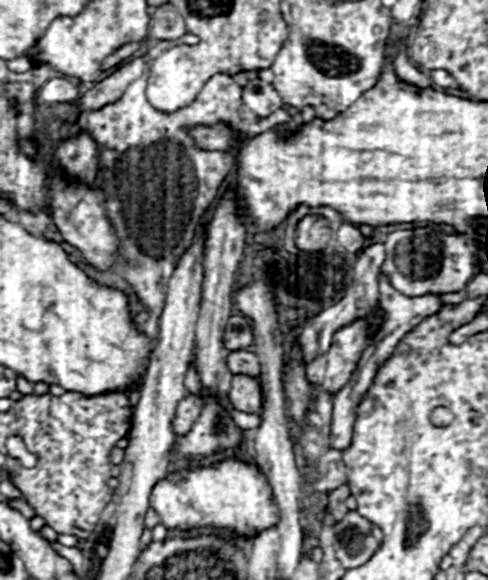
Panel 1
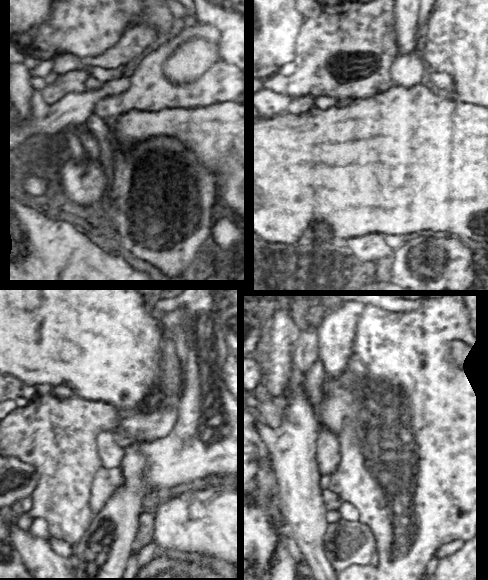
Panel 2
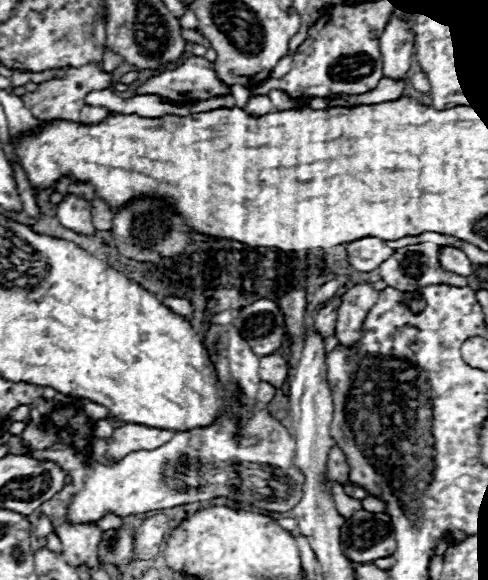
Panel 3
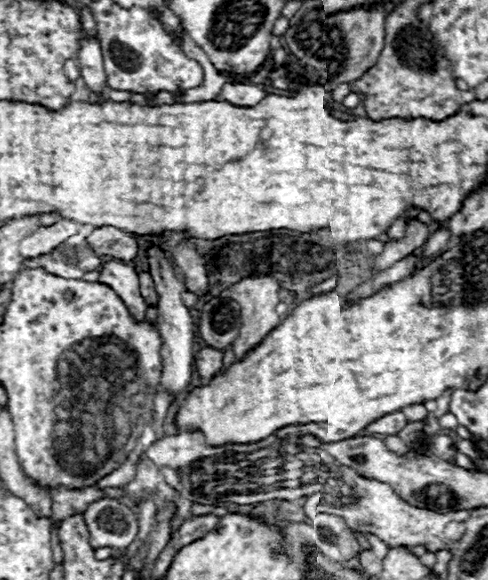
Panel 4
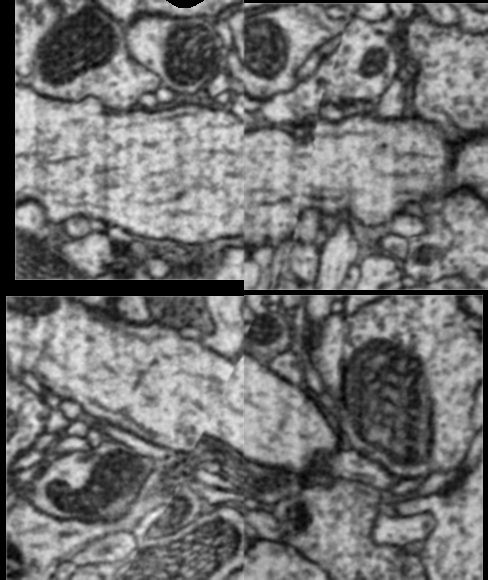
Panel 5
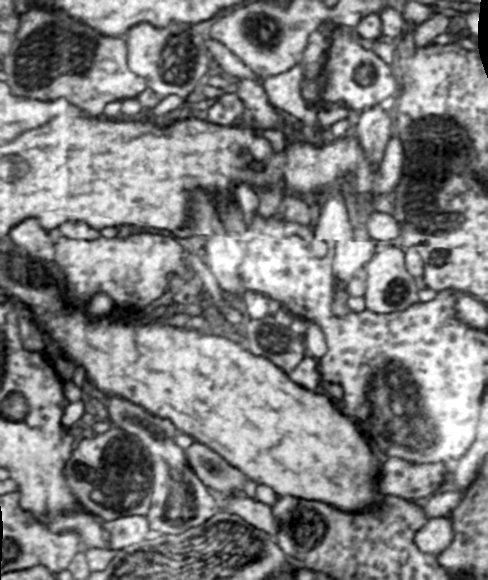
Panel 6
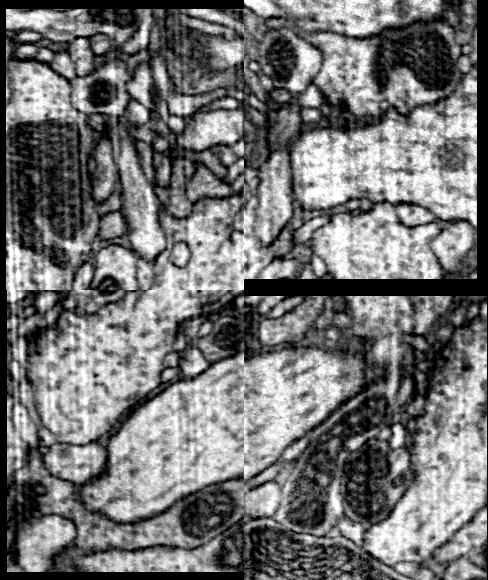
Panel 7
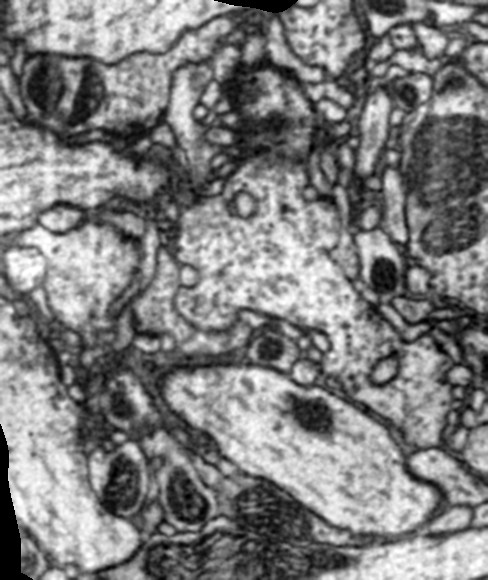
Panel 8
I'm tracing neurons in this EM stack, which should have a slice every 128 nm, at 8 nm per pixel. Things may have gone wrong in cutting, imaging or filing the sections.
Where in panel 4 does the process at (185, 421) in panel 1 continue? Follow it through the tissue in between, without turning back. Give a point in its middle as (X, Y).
(423, 481)

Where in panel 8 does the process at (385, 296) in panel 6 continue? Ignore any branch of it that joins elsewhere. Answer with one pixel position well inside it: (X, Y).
(383, 268)

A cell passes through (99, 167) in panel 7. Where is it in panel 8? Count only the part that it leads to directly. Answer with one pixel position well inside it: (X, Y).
(394, 187)

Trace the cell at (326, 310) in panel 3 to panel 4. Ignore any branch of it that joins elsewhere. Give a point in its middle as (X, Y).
(145, 284)

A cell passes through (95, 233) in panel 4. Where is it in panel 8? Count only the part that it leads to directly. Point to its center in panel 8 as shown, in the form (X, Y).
(418, 280)

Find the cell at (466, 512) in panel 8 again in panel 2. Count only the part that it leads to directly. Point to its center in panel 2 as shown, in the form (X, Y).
(349, 542)

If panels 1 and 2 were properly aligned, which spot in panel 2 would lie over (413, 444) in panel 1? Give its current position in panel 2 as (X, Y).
(401, 449)

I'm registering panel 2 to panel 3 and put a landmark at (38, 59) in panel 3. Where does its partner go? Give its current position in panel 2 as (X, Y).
(48, 49)

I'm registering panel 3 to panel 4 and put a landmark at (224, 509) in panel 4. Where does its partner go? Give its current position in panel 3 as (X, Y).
(263, 520)

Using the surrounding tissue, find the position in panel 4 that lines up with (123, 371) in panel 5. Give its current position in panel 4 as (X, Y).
(365, 366)

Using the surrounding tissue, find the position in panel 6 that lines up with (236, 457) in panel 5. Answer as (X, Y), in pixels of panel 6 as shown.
(237, 463)

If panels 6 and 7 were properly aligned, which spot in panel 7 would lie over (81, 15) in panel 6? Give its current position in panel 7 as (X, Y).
(383, 5)

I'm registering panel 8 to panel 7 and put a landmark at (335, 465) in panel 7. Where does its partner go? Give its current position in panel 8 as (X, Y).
(151, 459)

